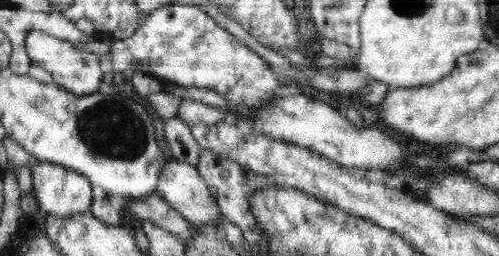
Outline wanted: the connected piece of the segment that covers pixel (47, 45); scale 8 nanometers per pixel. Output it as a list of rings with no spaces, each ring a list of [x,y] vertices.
[[[31,31],[29,37],[25,39],[27,54],[31,59],[31,64],[41,65],[52,74],[52,83],[57,84],[77,96],[95,93],[97,89],[104,86],[103,71],[104,65],[95,53],[89,53],[81,47],[76,47],[71,41],[62,41],[53,35],[48,35],[43,31]]]

